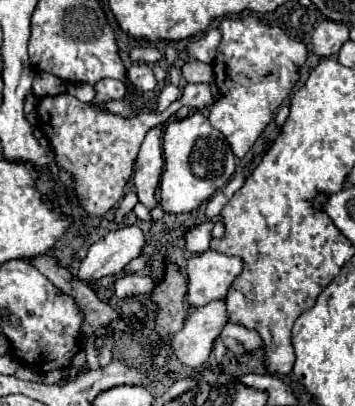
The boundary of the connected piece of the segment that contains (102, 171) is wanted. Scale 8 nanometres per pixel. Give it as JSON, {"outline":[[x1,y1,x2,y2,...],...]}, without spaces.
{"outline":[[105,78,94,84,94,88,96,95,90,103,80,102,70,94,38,98,36,128,40,128,44,138,50,142,56,166,72,176,82,212,92,218,104,218,124,196,124,186,134,174,134,160,146,132,154,126,166,124,168,118,178,112,182,102,176,100,162,114,140,114,134,120,122,120,120,116,104,112,101,105,108,100,124,98,125,84]]}

